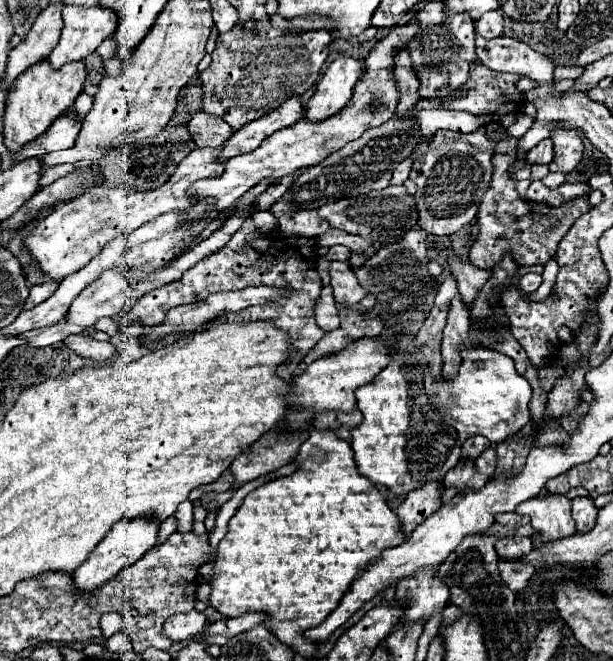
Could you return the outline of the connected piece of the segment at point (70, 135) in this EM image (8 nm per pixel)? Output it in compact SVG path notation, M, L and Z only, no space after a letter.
M60 116L42 136L38 136L36 140L24 144L20 148L20 152L12 154L14 162L22 162L26 158L38 156L42 158L48 152L56 152L56 150L66 150L70 146L74 146L78 132L80 132L80 122L70 118L70 116Z

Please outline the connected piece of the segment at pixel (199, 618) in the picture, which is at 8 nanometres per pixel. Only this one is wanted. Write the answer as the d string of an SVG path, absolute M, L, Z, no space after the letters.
M190 610L186 614L174 614L164 622L164 634L172 642L188 642L198 638L204 632L206 616L198 610Z

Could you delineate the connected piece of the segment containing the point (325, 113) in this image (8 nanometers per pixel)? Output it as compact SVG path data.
M338 56L326 68L316 92L306 104L306 118L312 122L324 120L340 112L352 98L356 82L364 76L364 60L354 56Z

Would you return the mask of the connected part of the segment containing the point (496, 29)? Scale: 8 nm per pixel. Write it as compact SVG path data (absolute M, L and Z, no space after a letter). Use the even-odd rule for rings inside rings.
M490 10L480 20L476 20L476 30L484 38L502 36L502 32L504 32L504 16L498 10Z

